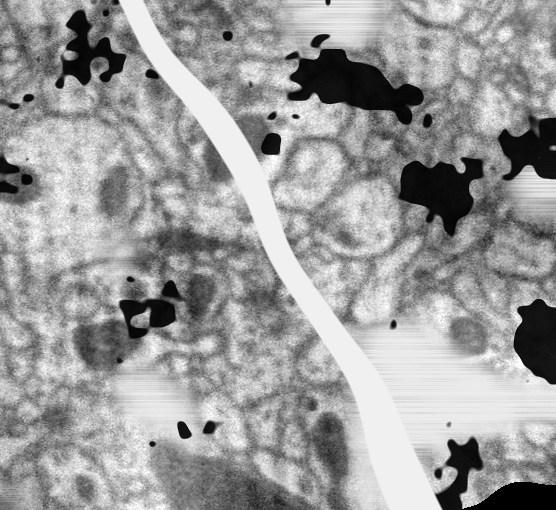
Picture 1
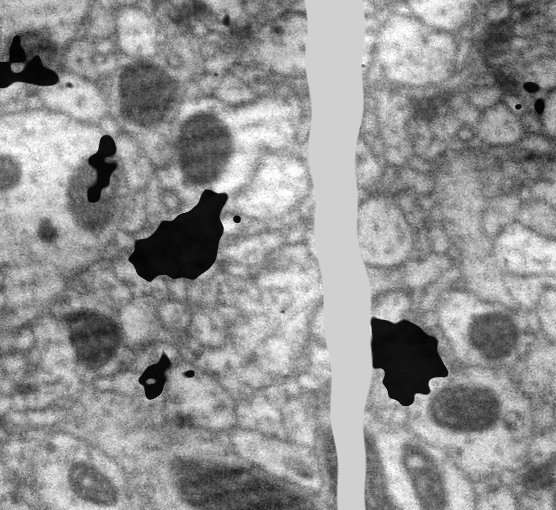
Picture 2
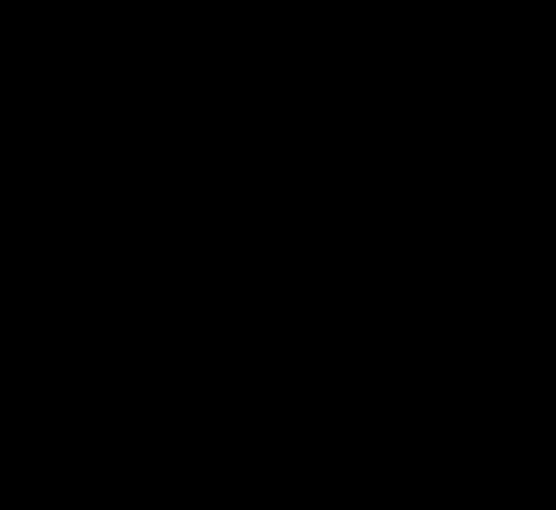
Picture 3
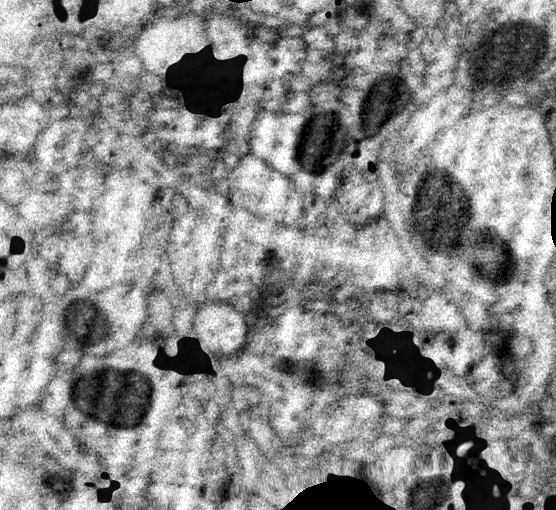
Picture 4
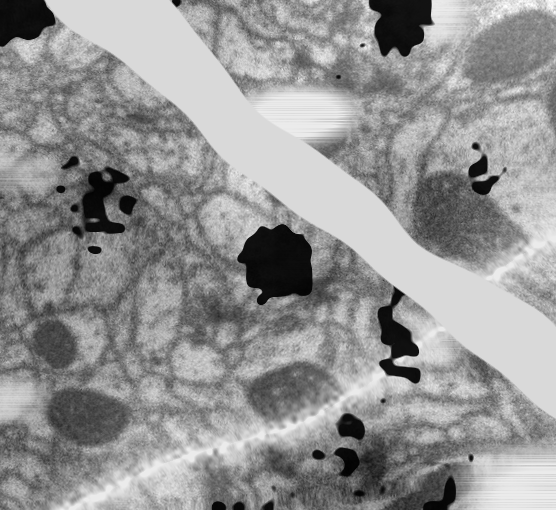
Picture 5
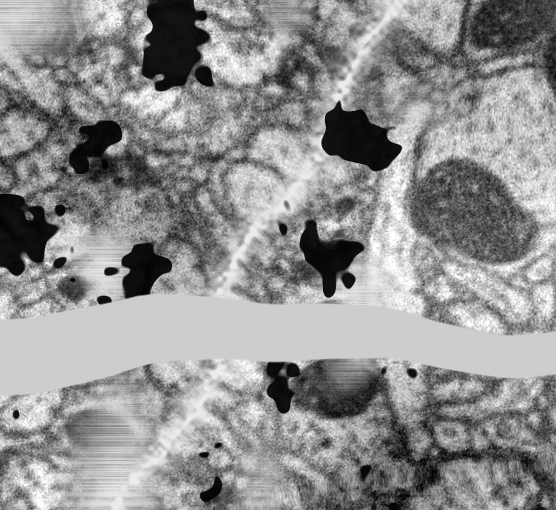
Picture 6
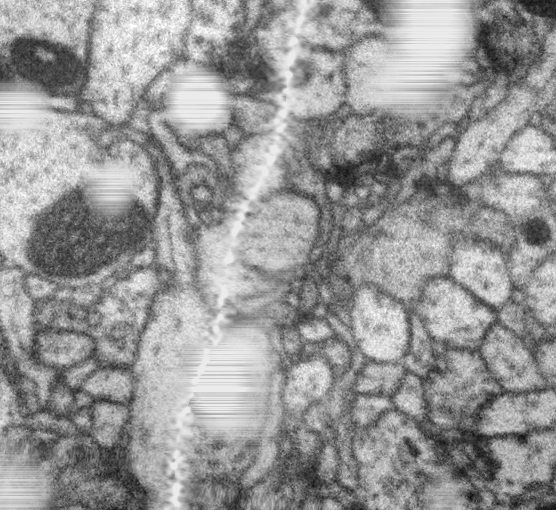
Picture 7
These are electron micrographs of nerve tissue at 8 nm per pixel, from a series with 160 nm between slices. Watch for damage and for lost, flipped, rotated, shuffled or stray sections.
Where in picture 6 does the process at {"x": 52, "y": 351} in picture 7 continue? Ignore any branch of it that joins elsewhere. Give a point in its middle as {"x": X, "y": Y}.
{"x": 471, "y": 316}

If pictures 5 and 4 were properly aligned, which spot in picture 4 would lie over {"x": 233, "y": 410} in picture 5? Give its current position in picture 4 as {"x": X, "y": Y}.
{"x": 255, "y": 388}

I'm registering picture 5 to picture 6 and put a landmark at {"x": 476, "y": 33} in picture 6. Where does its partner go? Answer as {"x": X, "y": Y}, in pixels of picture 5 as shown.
{"x": 479, "y": 67}

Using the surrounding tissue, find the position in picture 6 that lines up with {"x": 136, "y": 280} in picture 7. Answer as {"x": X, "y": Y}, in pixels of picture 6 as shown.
{"x": 426, "y": 261}

